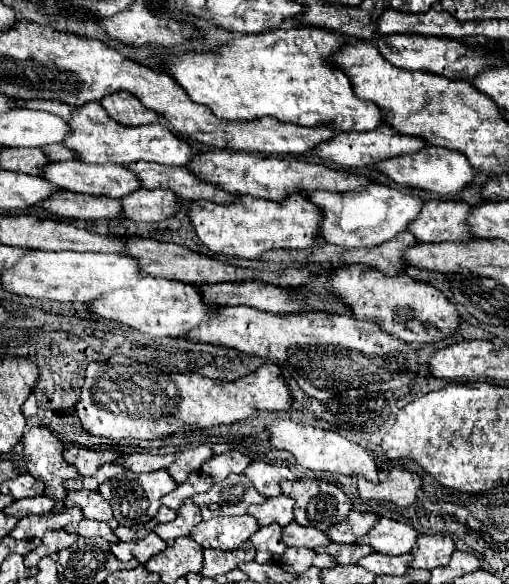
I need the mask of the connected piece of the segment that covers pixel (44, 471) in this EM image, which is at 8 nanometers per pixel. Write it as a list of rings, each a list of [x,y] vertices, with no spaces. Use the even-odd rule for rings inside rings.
[[[46,427],[26,429],[22,443],[26,469],[46,485],[44,495],[48,495],[54,501],[62,501],[68,495],[62,483],[66,479],[78,477],[76,467],[68,465],[62,459],[64,443]]]

